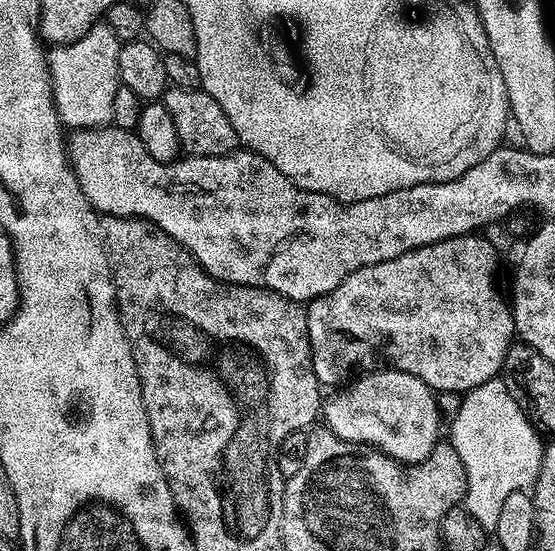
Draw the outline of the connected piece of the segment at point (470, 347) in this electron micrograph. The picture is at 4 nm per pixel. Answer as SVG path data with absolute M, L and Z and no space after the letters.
M473 233L450 237L446 241L438 241L434 245L426 245L422 249L402 253L402 257L394 257L390 261L382 261L378 265L366 265L362 269L350 273L350 277L346 277L346 281L342 281L342 285L338 285L330 293L311 300L306 307L308 336L312 350L312 372L315 373L316 380L325 388L332 389L337 385L347 384L349 380L361 373L375 371L383 365L394 371L414 373L414 377L421 379L427 387L437 393L467 393L478 385L497 378L503 372L506 353L513 345L516 323L512 320L511 306L506 302L505 296L504 299L500 296L500 291L496 288L496 258L498 258L498 252L491 247L490 241L484 239L483 234Z

